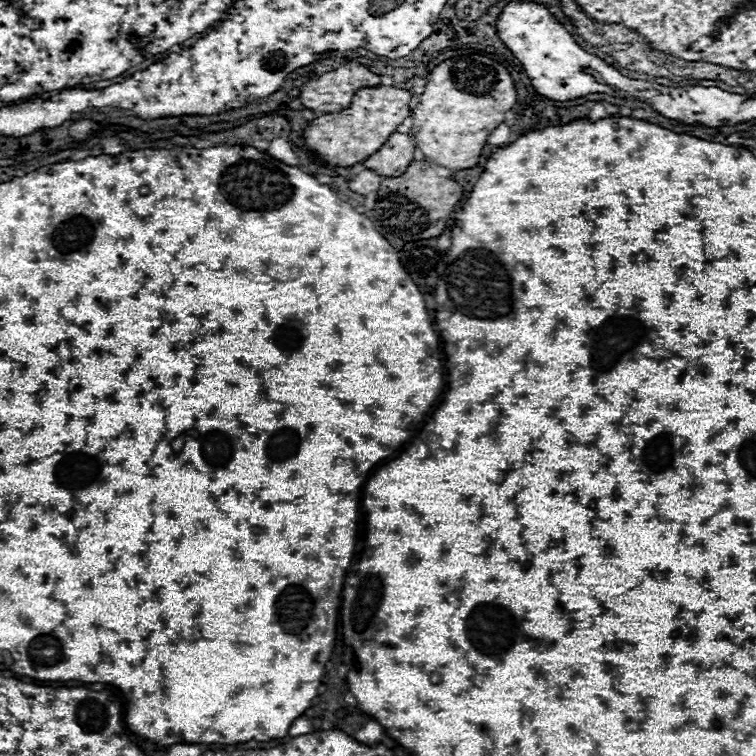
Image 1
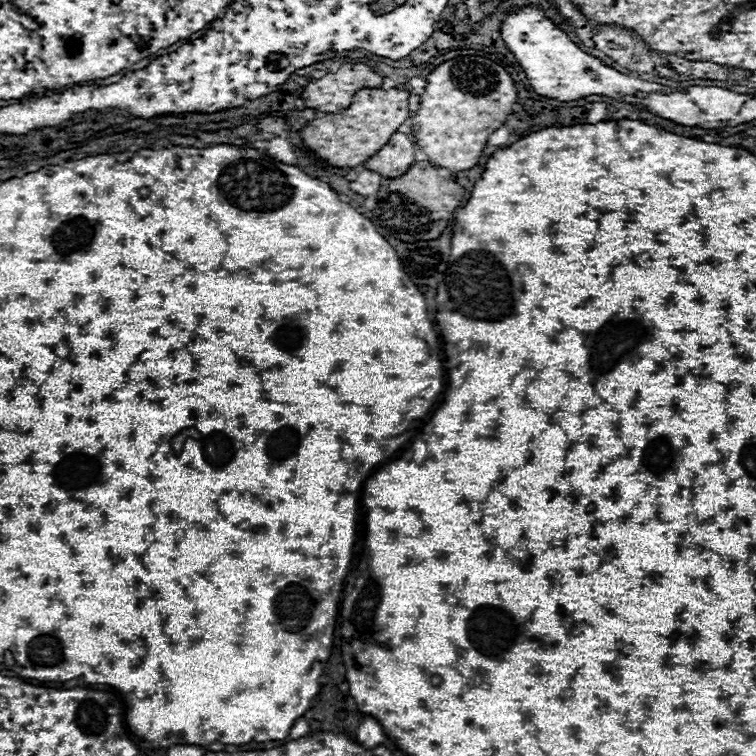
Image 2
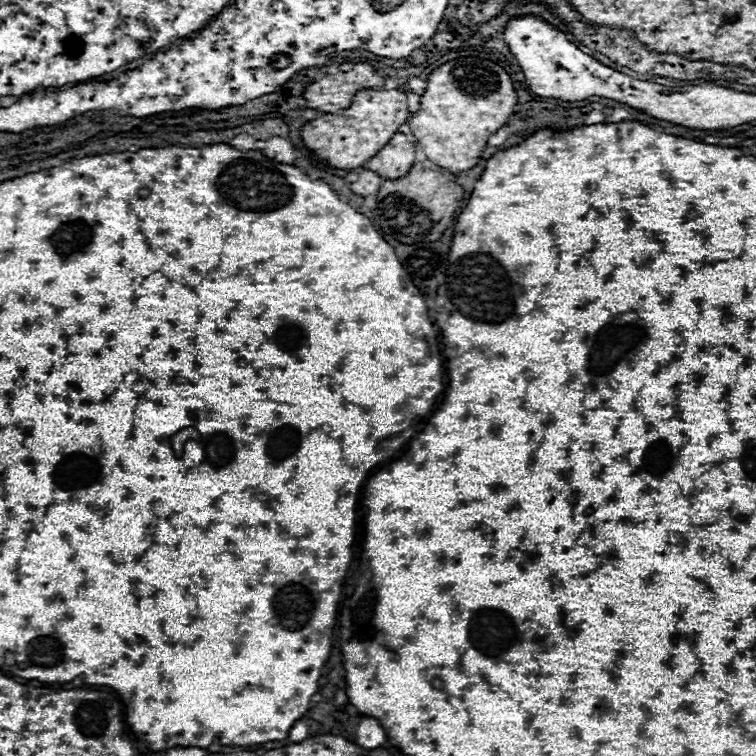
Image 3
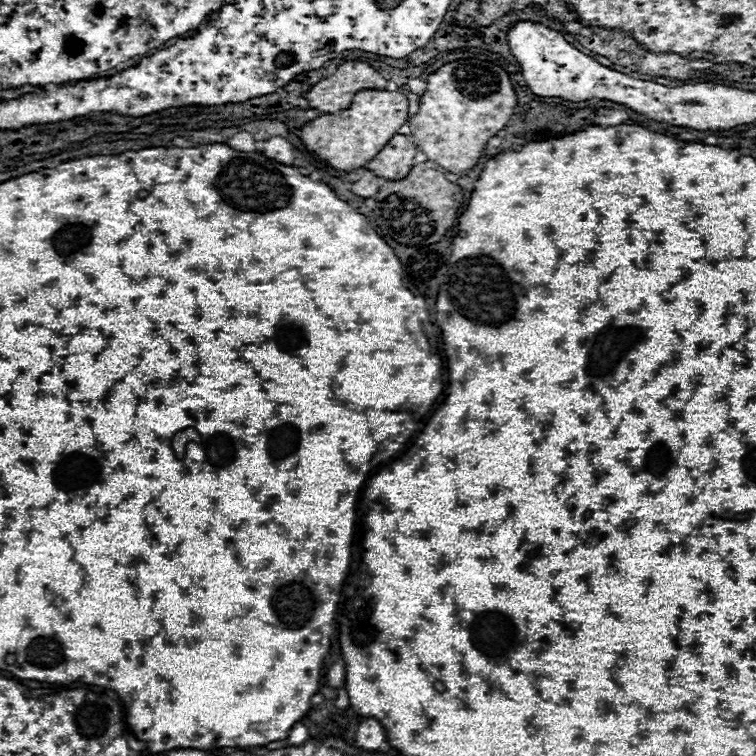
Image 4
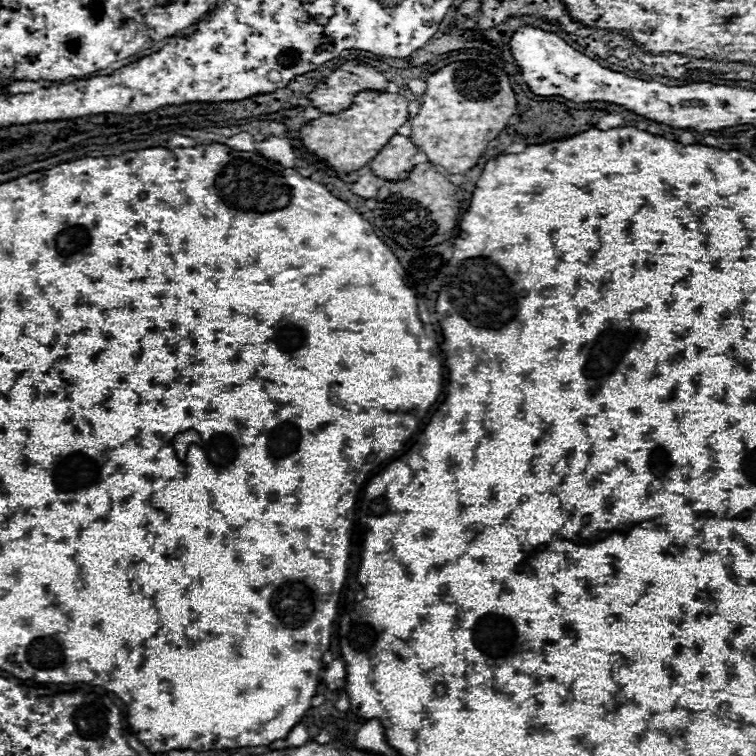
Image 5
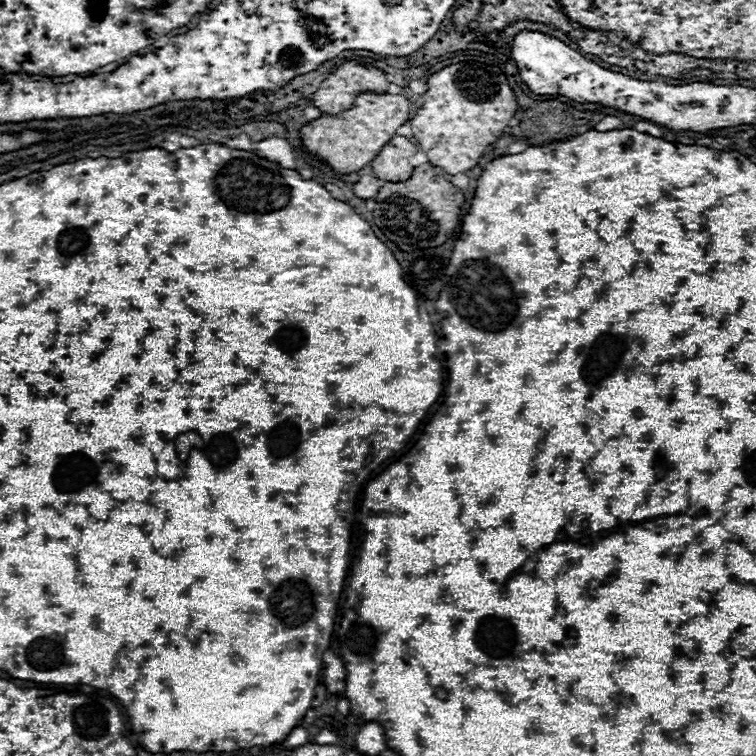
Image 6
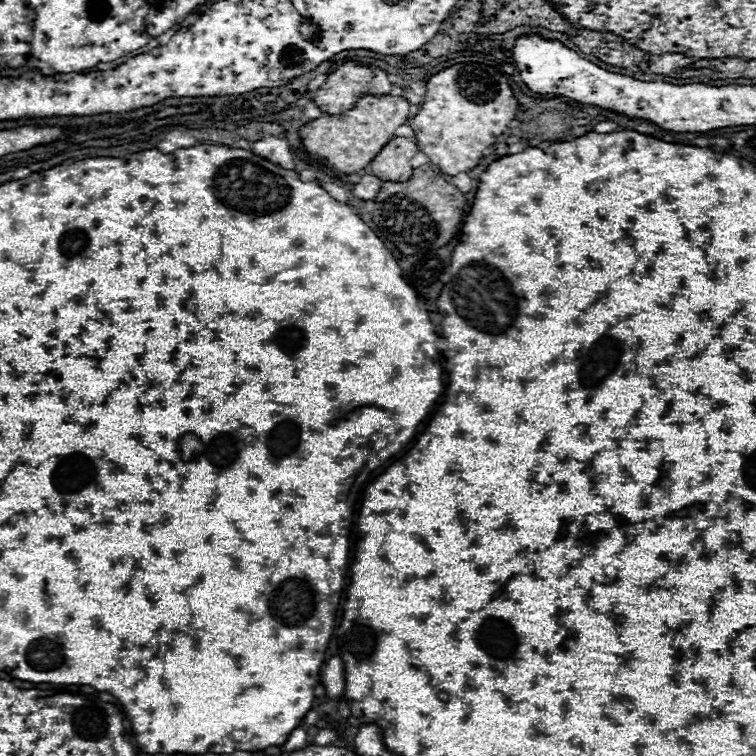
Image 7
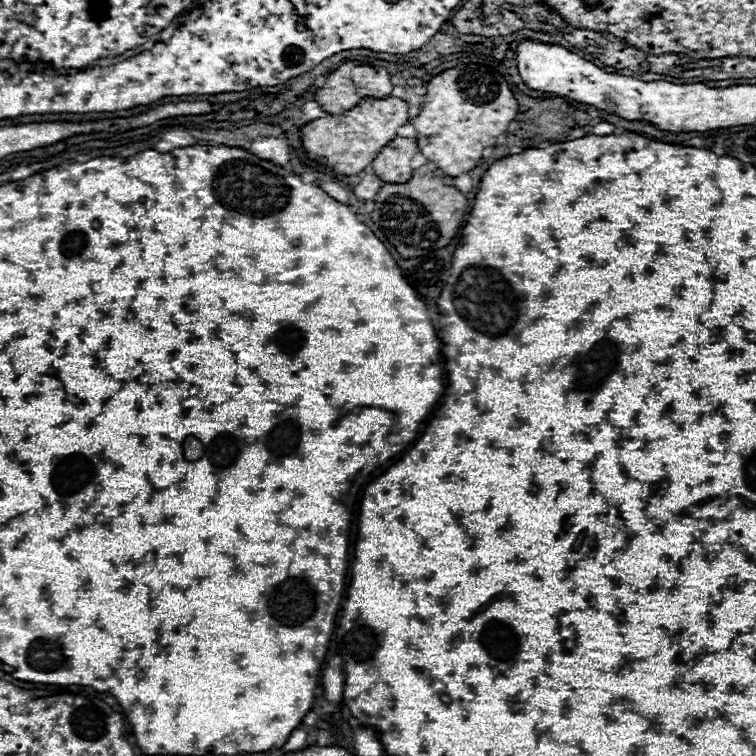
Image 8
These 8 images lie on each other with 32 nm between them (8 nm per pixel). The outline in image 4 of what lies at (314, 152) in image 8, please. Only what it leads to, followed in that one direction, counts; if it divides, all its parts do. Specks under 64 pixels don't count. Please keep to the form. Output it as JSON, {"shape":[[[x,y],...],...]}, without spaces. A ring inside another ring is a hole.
{"shape":[[[362,90],[354,96],[350,108],[338,114],[322,114],[302,126],[300,138],[308,150],[318,154],[336,170],[356,170],[362,168],[386,142],[398,132],[398,128],[410,118],[408,100],[402,92],[388,90]]]}

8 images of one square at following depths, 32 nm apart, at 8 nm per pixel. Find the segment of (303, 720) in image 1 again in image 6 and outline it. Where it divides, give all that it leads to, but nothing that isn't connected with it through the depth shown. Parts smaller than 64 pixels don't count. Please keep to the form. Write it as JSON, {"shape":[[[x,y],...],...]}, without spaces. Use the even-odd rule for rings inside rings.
{"shape":[[[296,726],[296,728],[288,734],[284,748],[300,748],[300,746],[304,746],[306,742],[308,742],[308,732],[306,732],[306,728]]]}

